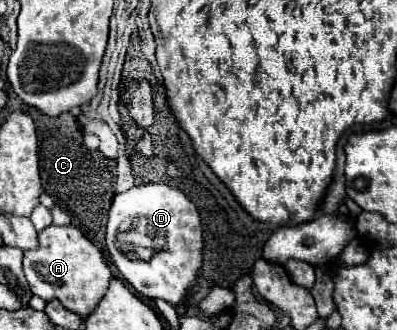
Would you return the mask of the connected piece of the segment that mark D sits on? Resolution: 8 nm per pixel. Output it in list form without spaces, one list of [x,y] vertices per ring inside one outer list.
[[[148,183],[132,187],[114,197],[114,203],[110,207],[110,221],[106,227],[106,249],[122,279],[128,285],[132,285],[136,293],[140,293],[146,299],[164,299],[166,303],[180,307],[188,291],[194,287],[198,279],[198,269],[202,267],[204,241],[200,213],[196,205],[180,189],[172,185]]]

